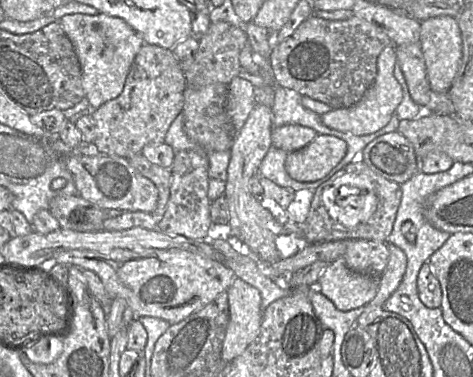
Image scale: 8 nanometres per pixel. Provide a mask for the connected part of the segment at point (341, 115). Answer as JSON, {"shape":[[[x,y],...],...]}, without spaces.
{"shape":[[[389,45],[385,47],[377,59],[375,81],[365,96],[351,107],[332,109],[322,115],[323,124],[331,129],[351,133],[355,136],[369,135],[383,128],[403,99],[402,87],[394,76],[396,62],[395,46]]]}

